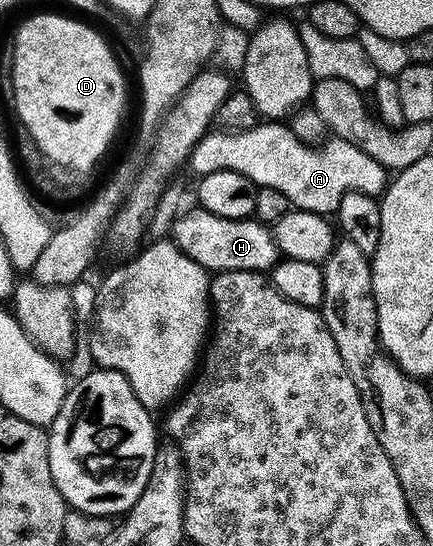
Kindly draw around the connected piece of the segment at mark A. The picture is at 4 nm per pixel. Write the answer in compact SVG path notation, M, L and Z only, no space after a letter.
M260 122L250 130L240 132L210 130L197 142L188 166L198 176L217 170L234 170L250 178L257 187L281 191L297 211L323 216L335 215L345 192L360 192L378 198L390 182L386 168L346 139L331 135L315 150L302 143L291 127L282 122Z

